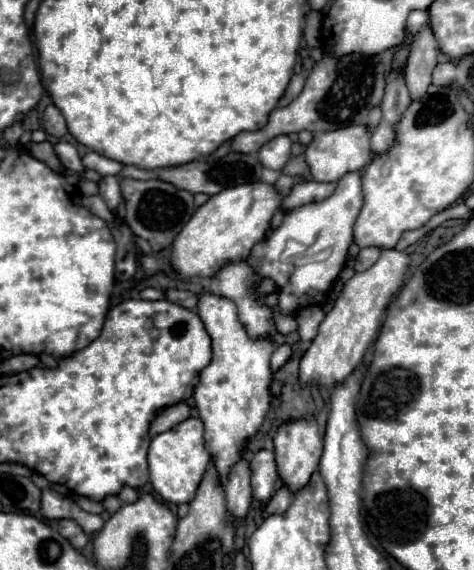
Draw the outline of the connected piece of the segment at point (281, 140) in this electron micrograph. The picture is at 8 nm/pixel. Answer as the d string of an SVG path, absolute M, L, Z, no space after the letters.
M280 135L272 141L268 141L260 151L258 151L258 157L260 157L260 163L268 169L282 169L288 161L290 161L290 147L292 147L292 141L288 135Z

